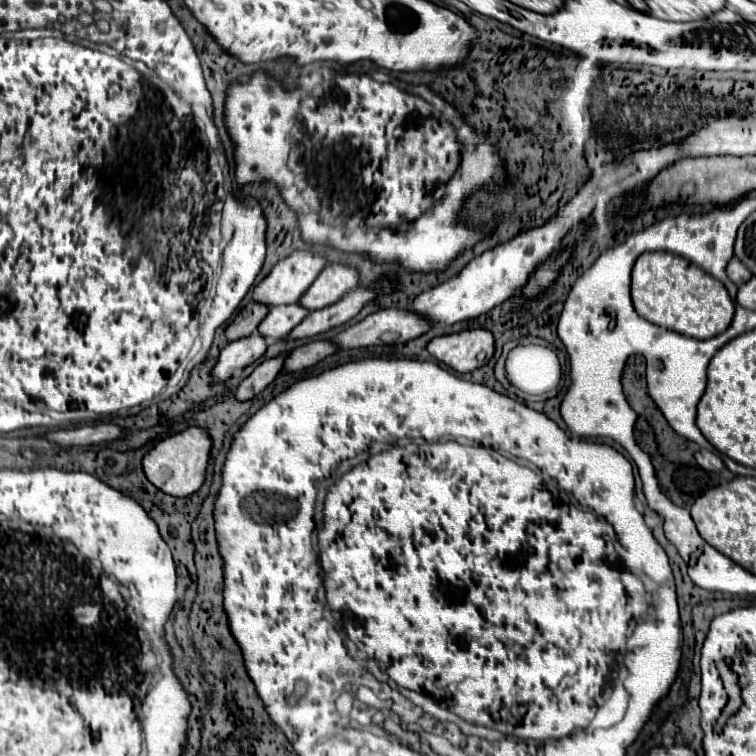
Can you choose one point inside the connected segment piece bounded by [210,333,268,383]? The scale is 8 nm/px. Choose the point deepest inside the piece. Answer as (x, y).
(239, 354)

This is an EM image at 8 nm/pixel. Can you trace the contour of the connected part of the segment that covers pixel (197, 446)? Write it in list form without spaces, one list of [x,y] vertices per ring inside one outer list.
[[[188,427],[180,433],[172,433],[162,437],[142,459],[142,469],[148,481],[158,487],[160,491],[174,495],[174,497],[188,497],[196,493],[204,483],[204,471],[210,459],[212,437],[208,429],[202,427]]]

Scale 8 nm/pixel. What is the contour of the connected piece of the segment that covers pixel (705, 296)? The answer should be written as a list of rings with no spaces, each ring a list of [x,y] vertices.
[[[664,251],[642,253],[636,259],[632,269],[632,303],[638,315],[650,323],[696,339],[720,335],[734,317],[734,303],[718,279],[698,265]]]

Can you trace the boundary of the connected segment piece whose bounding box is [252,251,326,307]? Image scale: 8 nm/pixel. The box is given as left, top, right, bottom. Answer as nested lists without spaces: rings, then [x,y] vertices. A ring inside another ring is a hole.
[[[294,251],[284,261],[276,263],[272,273],[254,287],[252,299],[266,307],[298,303],[306,289],[320,275],[326,259],[312,251]]]

